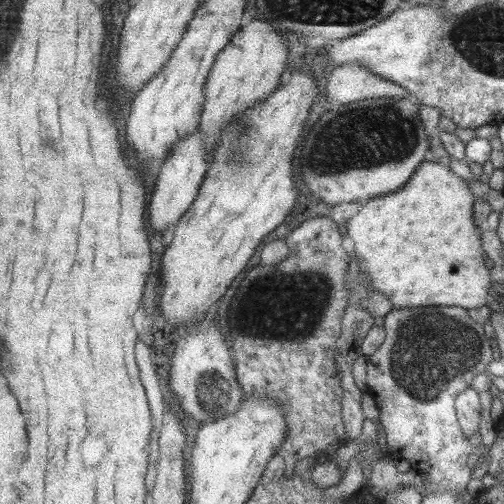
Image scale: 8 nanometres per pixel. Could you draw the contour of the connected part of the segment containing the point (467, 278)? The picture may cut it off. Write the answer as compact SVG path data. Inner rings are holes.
M423 160L417 166L415 173L409 178L406 183L407 186L399 192L393 194L385 194L385 196L377 196L373 200L369 200L365 206L361 206L361 210L349 220L346 224L347 236L353 238L355 244L355 256L357 256L357 264L359 264L359 274L365 274L369 280L369 290L379 290L381 294L385 294L389 301L391 301L392 309L411 308L419 306L457 306L458 308L471 309L478 308L487 304L488 297L496 295L497 287L493 280L489 277L489 269L483 263L484 251L481 248L481 234L482 229L475 227L472 218L472 207L474 204L474 195L469 189L468 182L464 179L458 178L441 161L426 161Z

